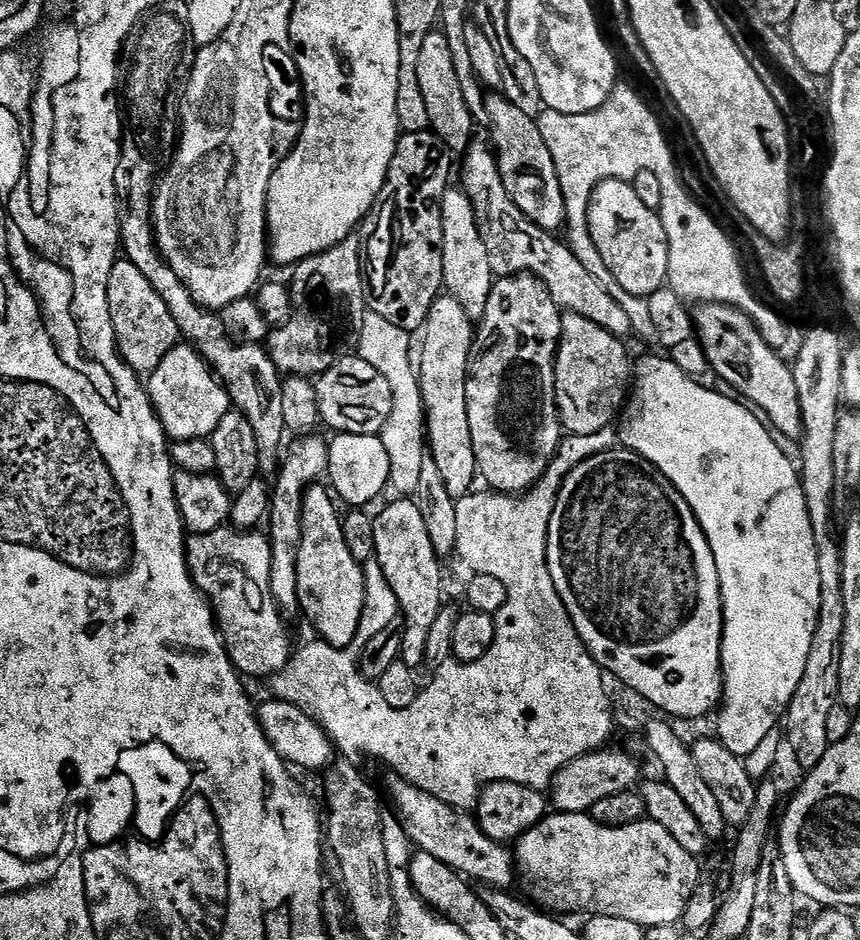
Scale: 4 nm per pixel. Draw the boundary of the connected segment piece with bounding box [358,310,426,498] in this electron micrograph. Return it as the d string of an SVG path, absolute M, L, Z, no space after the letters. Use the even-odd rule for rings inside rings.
M371 310L365 311L358 320L358 355L366 362L374 366L382 374L383 378L390 384L393 394L393 410L379 437L389 455L390 462L390 484L397 488L399 495L404 498L411 497L418 490L419 479L422 471L422 456L426 451L426 409L424 407L424 394L422 381L418 375L417 365L414 363L414 352L412 356L413 337L406 330L386 322L382 314L374 314Z

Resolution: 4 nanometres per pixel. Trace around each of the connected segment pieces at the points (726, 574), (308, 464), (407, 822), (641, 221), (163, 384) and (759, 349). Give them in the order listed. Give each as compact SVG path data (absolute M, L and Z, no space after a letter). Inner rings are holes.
M667 355L644 356L641 360L637 359L634 364L634 379L630 384L630 395L618 420L619 443L632 452L637 452L644 459L645 464L655 469L675 489L679 499L690 506L714 554L714 562L718 566L720 593L724 603L724 641L720 647L720 666L724 677L722 693L722 709L724 710L720 714L720 721L716 724L717 733L715 732L715 735L730 754L743 758L754 754L758 742L762 742L766 734L777 731L776 723L779 720L781 723L782 717L787 713L790 702L794 698L794 690L798 690L798 682L802 682L802 674L806 674L806 658L810 658L810 646L814 642L814 634L820 621L822 584L819 581L819 554L815 546L815 534L812 529L811 516L808 513L807 498L804 496L801 484L801 473L797 465L795 463L792 465L788 461L787 454L776 445L777 437L769 431L765 421L751 407L745 406L731 395L728 397L720 392L711 392L710 389L703 388L698 381L692 379L696 378L680 369Z
M313 434L308 437L301 437L293 441L293 446L288 454L283 459L281 468L279 469L277 478L278 482L274 484L272 492L271 506L268 515L268 523L270 522L270 530L268 529L268 537L271 542L271 593L274 594L277 604L280 606L280 611L285 617L291 618L292 615L297 615L300 612L300 599L297 594L297 562L298 554L301 552L301 510L303 508L303 494L307 491L310 483L313 483L314 478L319 474L325 473L328 466L328 447L327 441L318 438L319 435Z
M393 779L392 804L400 815L404 832L417 845L419 851L438 858L461 876L480 886L511 889L514 876L514 856L503 843L492 840L480 829L479 823L469 813L450 807L446 802L434 798L402 779ZM477 880L477 881L476 881ZM480 883L480 884L479 884Z
M603 180L596 187L588 207L588 229L622 291L647 298L667 285L670 250L661 213L644 206L629 181Z
M187 342L177 343L156 369L147 377L148 399L160 425L173 441L202 440L211 437L218 422L230 411L228 392L216 378L200 353Z
M703 303L694 312L694 332L707 366L709 364L733 388L733 393L741 392L736 394L763 413L767 423L781 437L801 435L800 394L795 386L793 369L779 351L763 340L755 322L745 312L730 304Z

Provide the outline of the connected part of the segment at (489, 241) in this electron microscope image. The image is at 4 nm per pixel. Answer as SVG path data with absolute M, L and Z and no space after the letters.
M479 138L473 139L468 151L463 153L462 190L468 195L476 211L478 230L482 234L482 242L485 243L486 252L490 257L493 277L504 279L526 273L539 276L550 290L555 304L561 309L578 313L579 316L588 318L618 337L624 338L631 335L633 331L626 310L622 310L622 306L618 306L614 298L607 294L606 290L602 290L602 286L586 270L586 266L583 266L577 256L569 250L567 243L561 239L556 240L558 238L553 233L537 228L524 217L522 210L518 210L518 206L514 206L512 195L504 185L504 179L496 161L496 153L485 141L484 144Z

